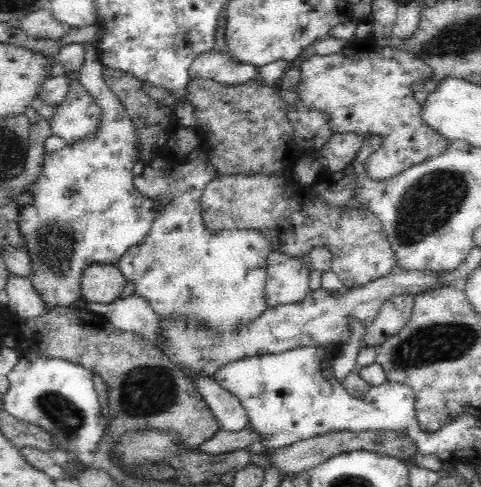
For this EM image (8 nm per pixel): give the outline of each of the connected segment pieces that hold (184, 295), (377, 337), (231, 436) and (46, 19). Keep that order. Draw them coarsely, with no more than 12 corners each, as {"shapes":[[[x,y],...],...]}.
{"shapes":[[[204,151],[134,187],[163,207],[116,266],[159,321],[224,336],[259,317],[273,249],[210,232]],[[413,294],[392,295],[365,328],[376,347],[410,320]],[[250,427],[236,432],[220,428],[198,449],[204,454],[225,454],[262,441]],[[49,7],[20,19],[24,32],[34,38],[58,40],[72,26],[53,18]]]}

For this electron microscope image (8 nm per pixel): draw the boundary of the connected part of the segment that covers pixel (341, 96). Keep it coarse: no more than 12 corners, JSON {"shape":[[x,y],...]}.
{"shape":[[390,47],[298,62],[301,102],[333,132],[383,136],[386,180],[444,151],[414,80],[432,69]]}

